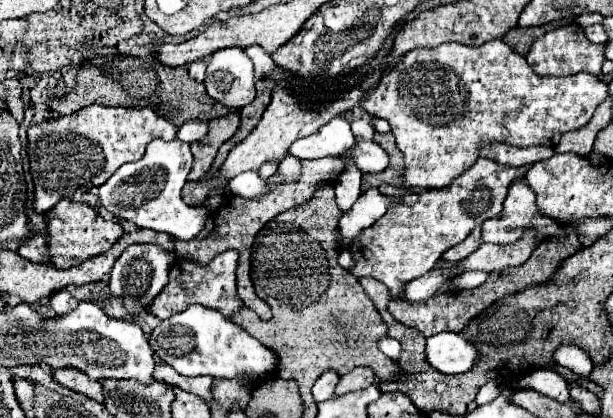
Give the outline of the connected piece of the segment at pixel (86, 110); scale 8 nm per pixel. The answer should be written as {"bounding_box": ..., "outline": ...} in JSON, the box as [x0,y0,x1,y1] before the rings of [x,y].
{"bounding_box":[28,105,176,213],"outline":[[[88,105],[72,115],[64,115],[58,119],[46,119],[28,129],[28,157],[30,157],[30,173],[36,185],[36,203],[34,209],[38,213],[46,213],[60,199],[70,197],[72,193],[90,191],[98,187],[114,175],[114,171],[126,161],[138,161],[144,155],[144,149],[150,141],[162,139],[170,141],[176,135],[176,127],[164,117],[156,115],[150,107],[146,109],[126,109],[126,107],[104,107],[104,105]]]}

